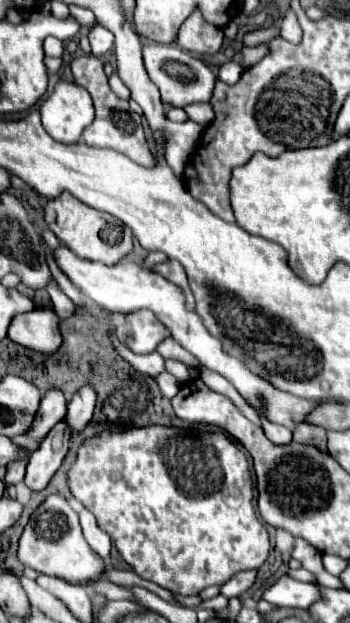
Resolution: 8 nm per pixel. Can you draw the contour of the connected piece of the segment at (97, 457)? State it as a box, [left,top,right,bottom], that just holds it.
[68,425,270,595]

